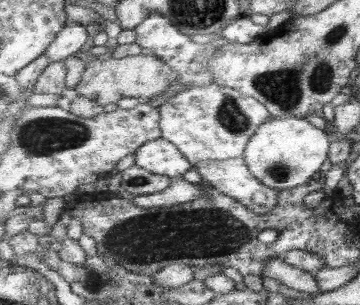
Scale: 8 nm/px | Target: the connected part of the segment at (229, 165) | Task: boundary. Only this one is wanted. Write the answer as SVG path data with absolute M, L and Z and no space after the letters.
M244 157L226 161L205 161L196 170L204 185L233 197L257 214L273 211L279 202L279 190L263 185L249 170Z

